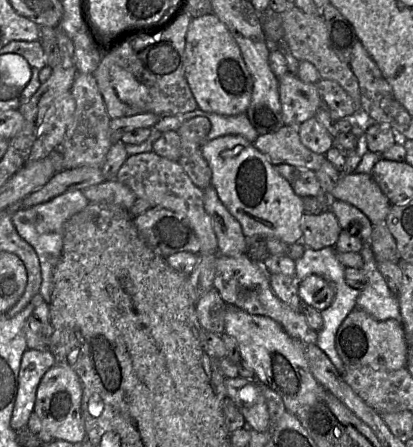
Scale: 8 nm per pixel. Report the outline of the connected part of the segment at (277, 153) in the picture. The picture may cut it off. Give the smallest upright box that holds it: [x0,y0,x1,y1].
[252,125,326,171]

